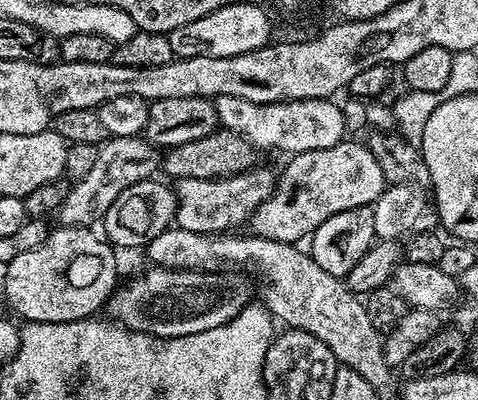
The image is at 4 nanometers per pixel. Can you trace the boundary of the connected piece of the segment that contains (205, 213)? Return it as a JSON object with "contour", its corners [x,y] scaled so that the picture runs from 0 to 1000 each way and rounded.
{"contour":[[[529,415],[513,430],[471,440],[452,450],[439,445],[381,445],[366,453],[368,548],[366,568],[381,575],[469,585],[494,575],[500,560],[517,563],[531,523],[548,515],[577,470],[579,433],[561,420]]]}

